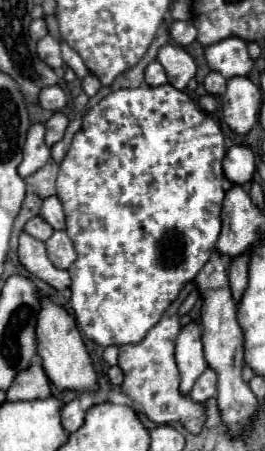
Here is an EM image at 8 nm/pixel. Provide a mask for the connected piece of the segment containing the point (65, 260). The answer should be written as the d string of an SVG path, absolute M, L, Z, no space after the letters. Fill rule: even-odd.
M57 230L53 232L53 236L45 242L47 246L47 254L49 254L49 260L57 266L57 268L69 268L77 254L75 254L75 248L73 248L73 242L71 238L67 236L65 230Z

